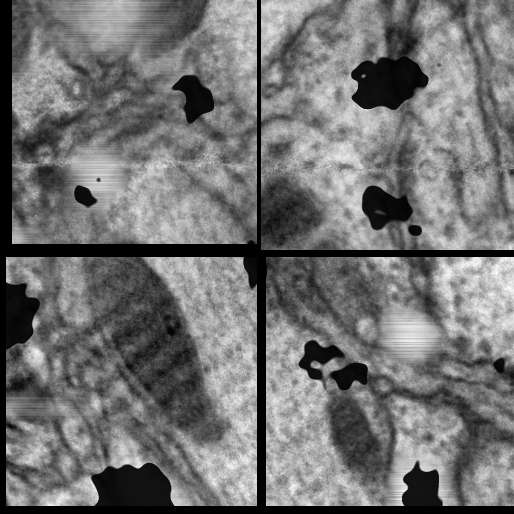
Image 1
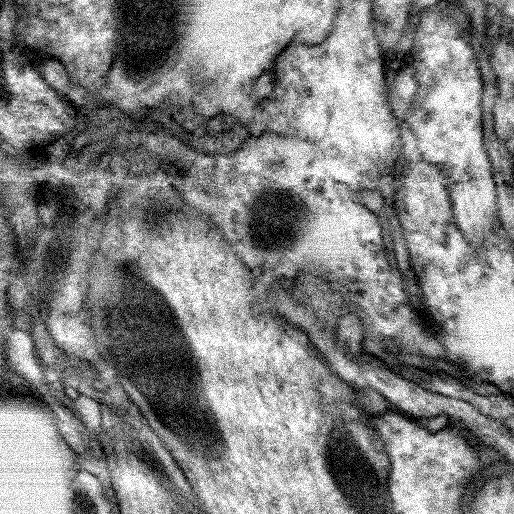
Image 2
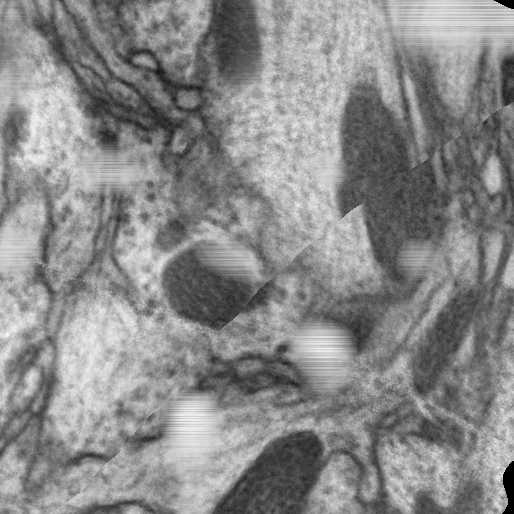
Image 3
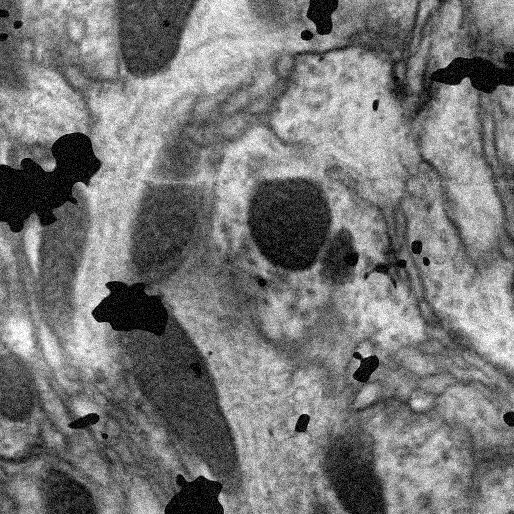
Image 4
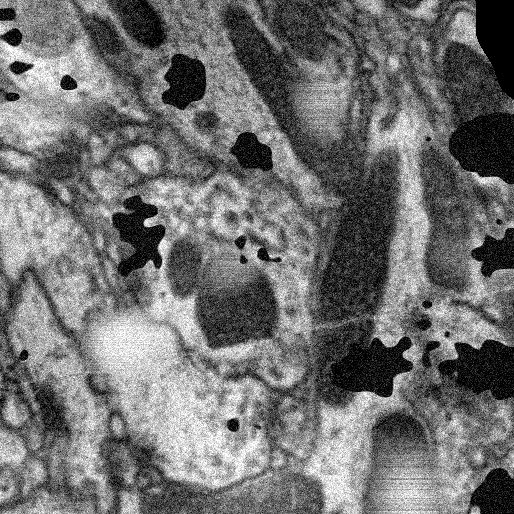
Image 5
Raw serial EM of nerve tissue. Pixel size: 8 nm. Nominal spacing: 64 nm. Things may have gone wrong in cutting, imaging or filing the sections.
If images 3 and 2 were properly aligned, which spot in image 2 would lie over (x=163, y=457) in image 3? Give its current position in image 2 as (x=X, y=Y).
(x=267, y=35)

